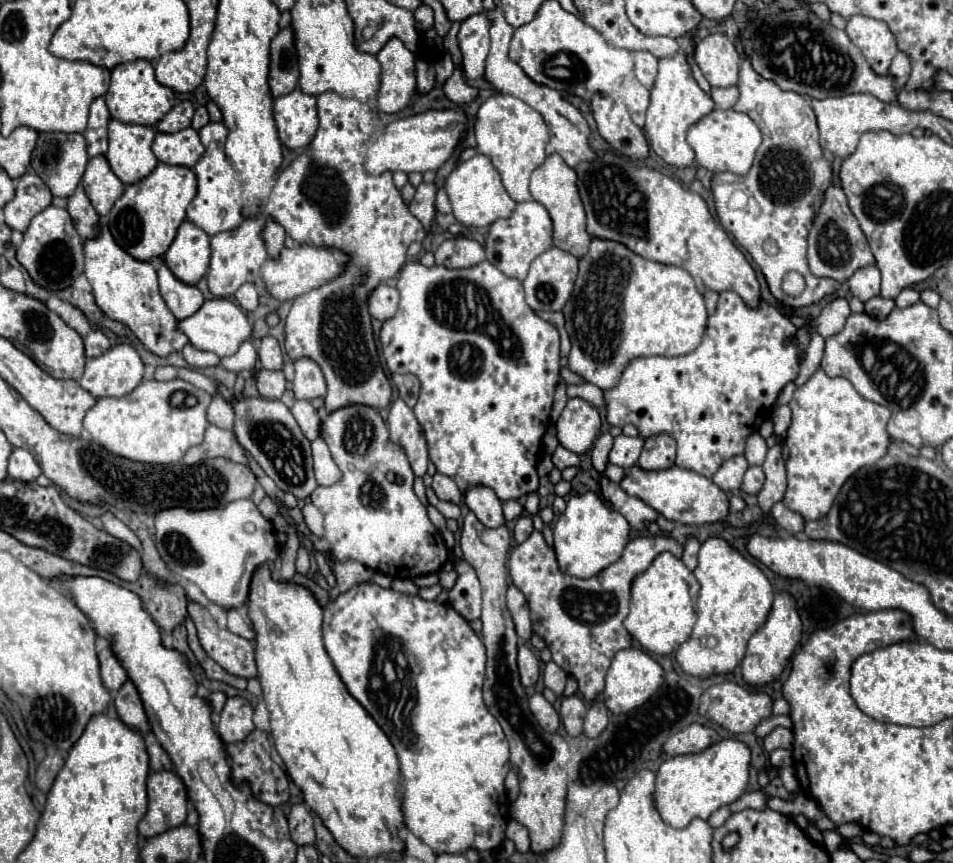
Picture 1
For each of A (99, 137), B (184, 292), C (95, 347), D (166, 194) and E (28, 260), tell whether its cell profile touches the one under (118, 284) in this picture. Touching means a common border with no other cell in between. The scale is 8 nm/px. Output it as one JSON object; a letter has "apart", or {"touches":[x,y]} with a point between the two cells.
{"A":"apart","B":{"touches":[163,297]},"C":"apart","D":{"touches":[121,245]},"E":{"touches":[83,256]}}

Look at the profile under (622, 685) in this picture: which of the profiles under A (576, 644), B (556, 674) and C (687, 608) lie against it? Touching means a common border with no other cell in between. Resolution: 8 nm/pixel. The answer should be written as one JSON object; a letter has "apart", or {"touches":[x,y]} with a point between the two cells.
{"A":{"touches":[609,667]},"B":"apart","C":{"touches":[651,653]}}

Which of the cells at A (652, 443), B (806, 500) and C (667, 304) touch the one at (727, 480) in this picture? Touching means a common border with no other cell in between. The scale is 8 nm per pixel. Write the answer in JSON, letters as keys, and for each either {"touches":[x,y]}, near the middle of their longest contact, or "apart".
{"A":"apart","B":"apart","C":"apart"}

